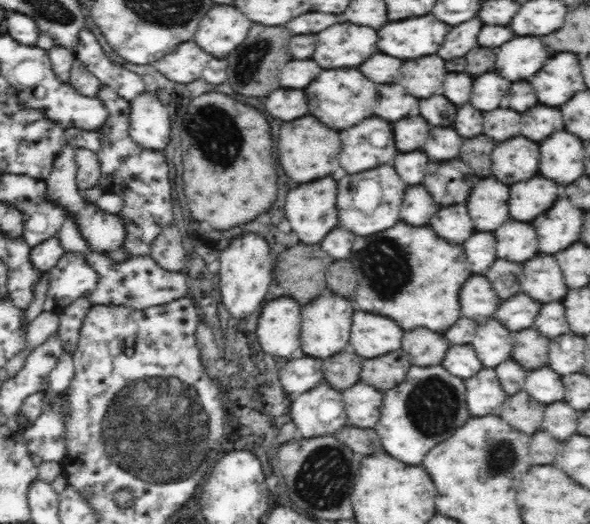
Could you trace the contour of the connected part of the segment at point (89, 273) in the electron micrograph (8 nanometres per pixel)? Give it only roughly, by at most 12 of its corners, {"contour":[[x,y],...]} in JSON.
{"contour":[[80,252],[48,271],[44,310],[66,307],[100,285]]}

